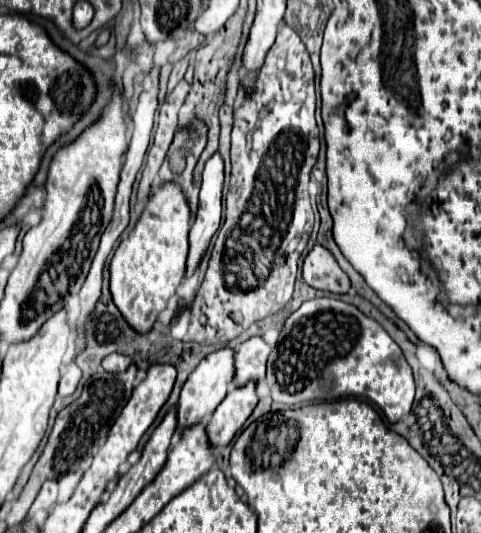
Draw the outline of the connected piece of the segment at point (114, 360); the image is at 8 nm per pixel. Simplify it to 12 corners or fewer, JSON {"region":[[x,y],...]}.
{"region":[[113,353],[103,359],[103,369],[125,371],[131,357]]}

